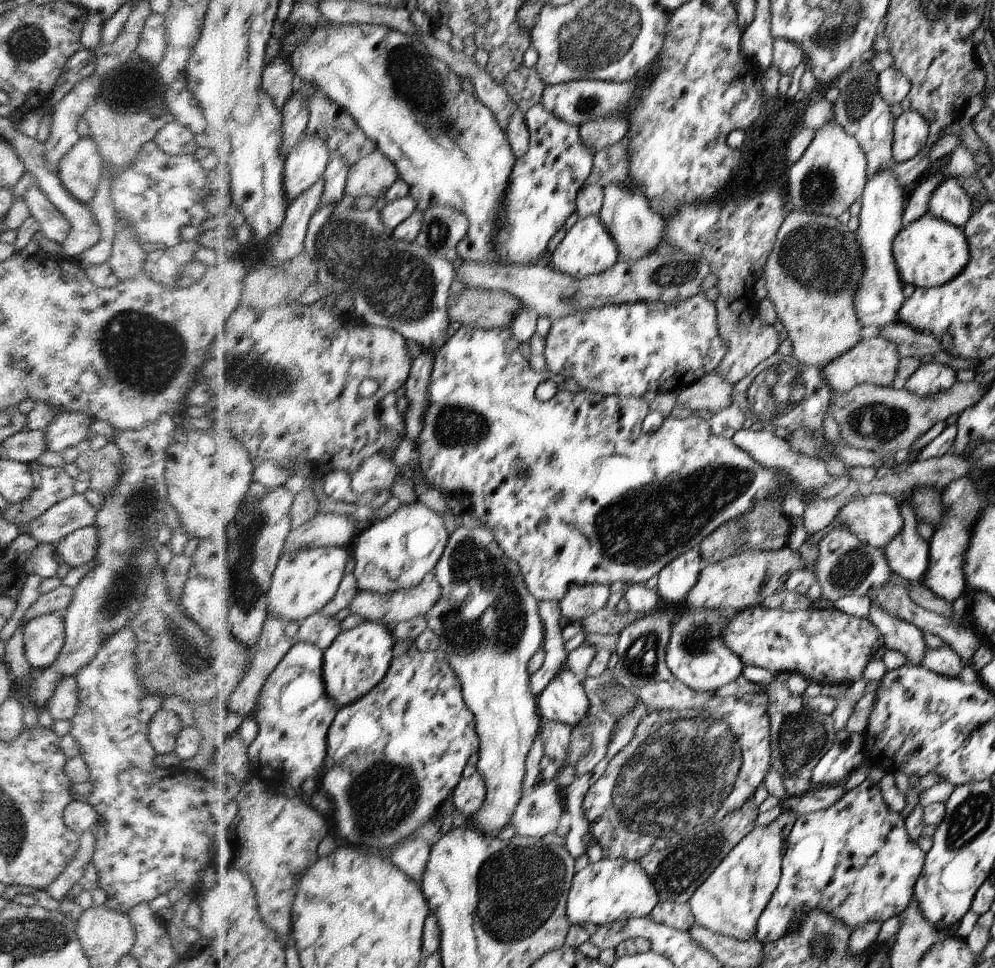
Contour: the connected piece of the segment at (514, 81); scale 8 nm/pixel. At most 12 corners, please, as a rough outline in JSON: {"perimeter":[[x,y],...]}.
{"perimeter":[[534,66],[507,74],[504,88],[525,113],[541,102],[546,84]]}

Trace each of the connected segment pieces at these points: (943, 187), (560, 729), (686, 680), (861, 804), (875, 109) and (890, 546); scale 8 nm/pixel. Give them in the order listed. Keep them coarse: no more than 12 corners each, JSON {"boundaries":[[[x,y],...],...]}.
{"boundaries":[[[945,176],[929,212],[957,227],[973,213],[972,200]],[[546,720],[541,730],[545,754],[555,767],[566,768],[571,730]],[[718,609],[677,614],[665,654],[676,679],[714,692],[742,674]],[[866,779],[799,816],[755,938],[911,904],[927,856]],[[872,50],[834,82],[835,121],[866,152],[868,181],[894,163],[895,119]],[[908,494],[903,527],[882,548],[891,572],[922,582],[929,542],[920,536]]]}

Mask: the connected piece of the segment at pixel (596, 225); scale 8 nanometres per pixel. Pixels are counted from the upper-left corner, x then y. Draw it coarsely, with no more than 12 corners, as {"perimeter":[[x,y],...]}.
{"perimeter":[[599,215],[578,219],[547,263],[583,279],[620,259]]}

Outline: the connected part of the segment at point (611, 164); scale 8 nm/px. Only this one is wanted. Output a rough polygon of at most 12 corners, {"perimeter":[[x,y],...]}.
{"perimeter":[[629,134],[595,154],[589,185],[630,183]]}

